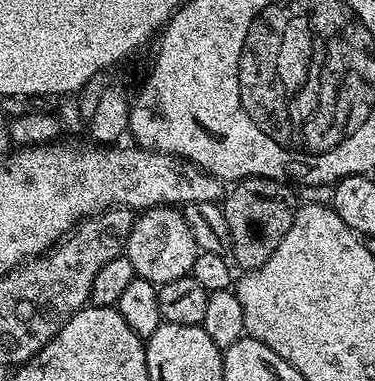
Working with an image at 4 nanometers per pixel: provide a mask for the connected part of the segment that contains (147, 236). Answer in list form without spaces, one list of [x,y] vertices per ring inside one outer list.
[[[156,207],[140,212],[125,246],[125,256],[131,260],[136,274],[161,286],[166,281],[188,276],[195,262],[195,240],[182,212],[175,207]]]

